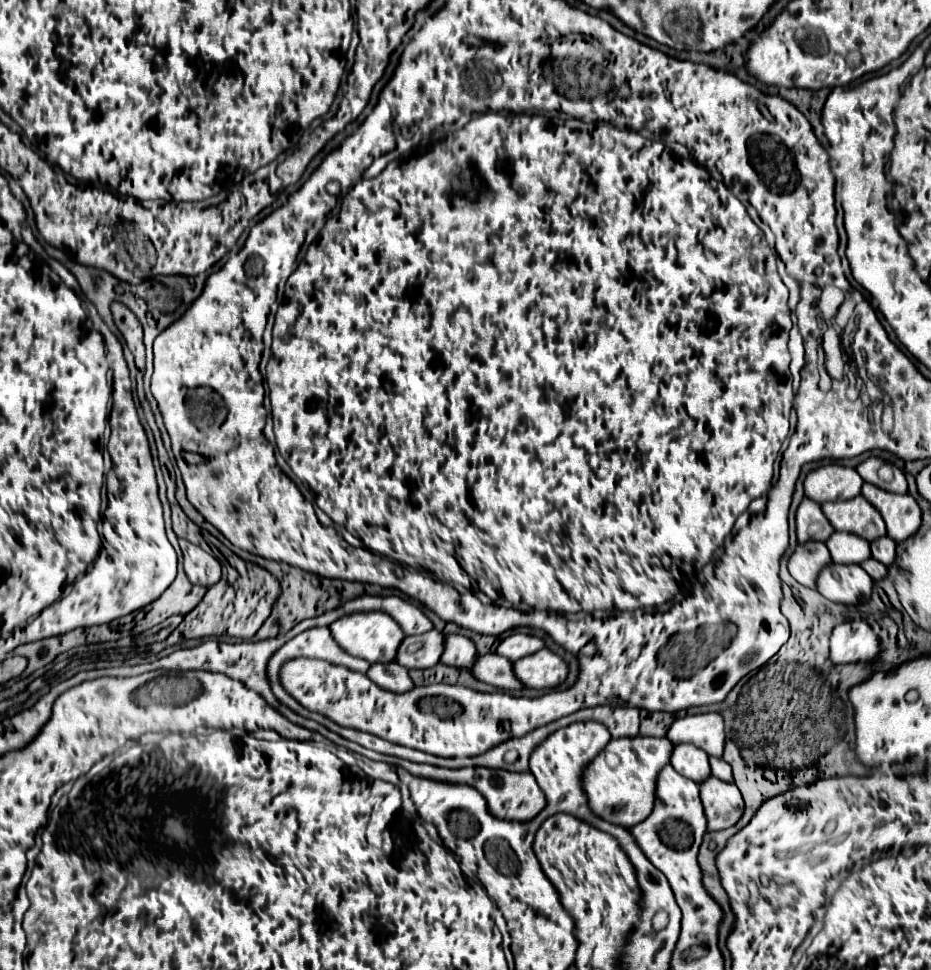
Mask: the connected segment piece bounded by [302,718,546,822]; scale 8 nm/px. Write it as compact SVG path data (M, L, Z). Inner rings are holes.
M304 720L302 722L304 728L308 730L316 730L320 732L322 736L326 736L328 740L332 740L334 744L338 746L344 746L356 754L362 754L370 760L382 760L382 762L388 762L388 764L394 764L394 766L402 766L404 770L408 770L410 774L414 776L424 776L424 778L430 778L430 780L438 780L438 782L454 782L454 784L466 784L466 786L474 786L488 802L488 810L496 816L496 818L504 818L504 820L518 820L518 822L526 822L530 818L534 818L544 806L546 806L546 798L540 790L536 778L532 772L508 772L508 770L494 770L494 768L482 768L482 766L468 766L468 768L458 768L458 770L450 770L450 768L438 768L438 766L430 766L430 764L414 764L410 760L402 760L402 758L396 758L396 756L386 756L386 754L380 754L380 752L374 752L374 750L366 750L350 740L344 740L342 736L334 734L334 732L328 732L326 726L314 722L314 720Z

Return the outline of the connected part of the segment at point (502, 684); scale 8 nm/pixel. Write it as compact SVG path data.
M498 654L478 656L472 676L486 684L496 686L496 688L504 688L504 690L526 688L526 686L522 686L522 682L518 682L518 678L514 678L514 662L498 656Z

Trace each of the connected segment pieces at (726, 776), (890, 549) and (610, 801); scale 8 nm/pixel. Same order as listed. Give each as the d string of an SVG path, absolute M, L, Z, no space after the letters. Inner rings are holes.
M710 758L710 768L712 768L712 776L716 776L716 778L720 778L724 782L734 782L730 764L724 762L722 758Z
M882 536L882 538L874 540L872 542L872 556L876 560L880 560L882 564L890 566L894 562L894 558L896 558L896 542L892 538L888 538L888 536Z
M618 738L612 740L606 750L588 764L584 774L584 790L590 798L590 808L604 820L632 828L644 822L646 816L654 810L656 800L656 780L664 766L670 764L674 744L668 738ZM606 752L612 752L620 758L616 768L610 768L606 762Z

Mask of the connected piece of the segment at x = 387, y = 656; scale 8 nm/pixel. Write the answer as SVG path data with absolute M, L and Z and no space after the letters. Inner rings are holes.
M356 612L350 614L346 618L336 620L330 626L330 632L334 636L334 640L340 644L342 650L346 650L348 654L356 656L356 658L364 658L370 664L374 662L382 662L382 664L390 664L394 662L394 654L398 654L398 642L402 642L402 638L406 634L402 634L402 628L384 612Z

